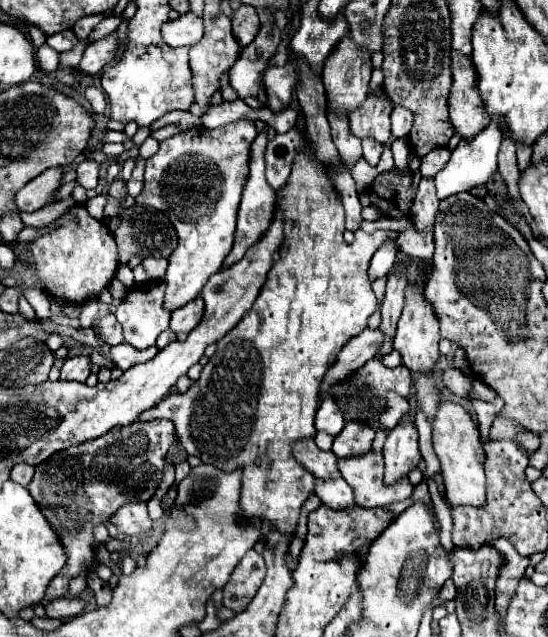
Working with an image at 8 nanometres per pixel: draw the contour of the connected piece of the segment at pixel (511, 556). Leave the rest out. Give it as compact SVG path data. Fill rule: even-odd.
M497 539L493 545L499 553L505 555L507 563L501 567L499 579L497 579L497 611L499 617L505 619L507 613L507 603L511 601L511 595L515 593L515 585L519 583L519 577L523 577L525 569L531 565L527 557L521 557L507 539Z

